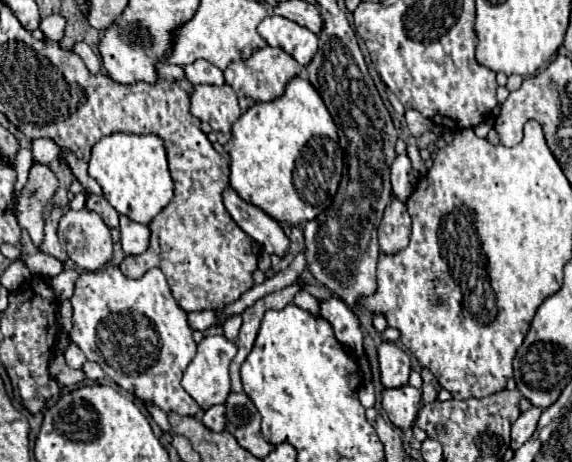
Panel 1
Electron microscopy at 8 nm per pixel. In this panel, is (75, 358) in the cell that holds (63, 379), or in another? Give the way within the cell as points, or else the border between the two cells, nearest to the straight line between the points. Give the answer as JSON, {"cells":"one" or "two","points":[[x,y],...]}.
{"cells":"two","points":[[63,351],[66,364],[68,364],[70,368],[82,369]]}

